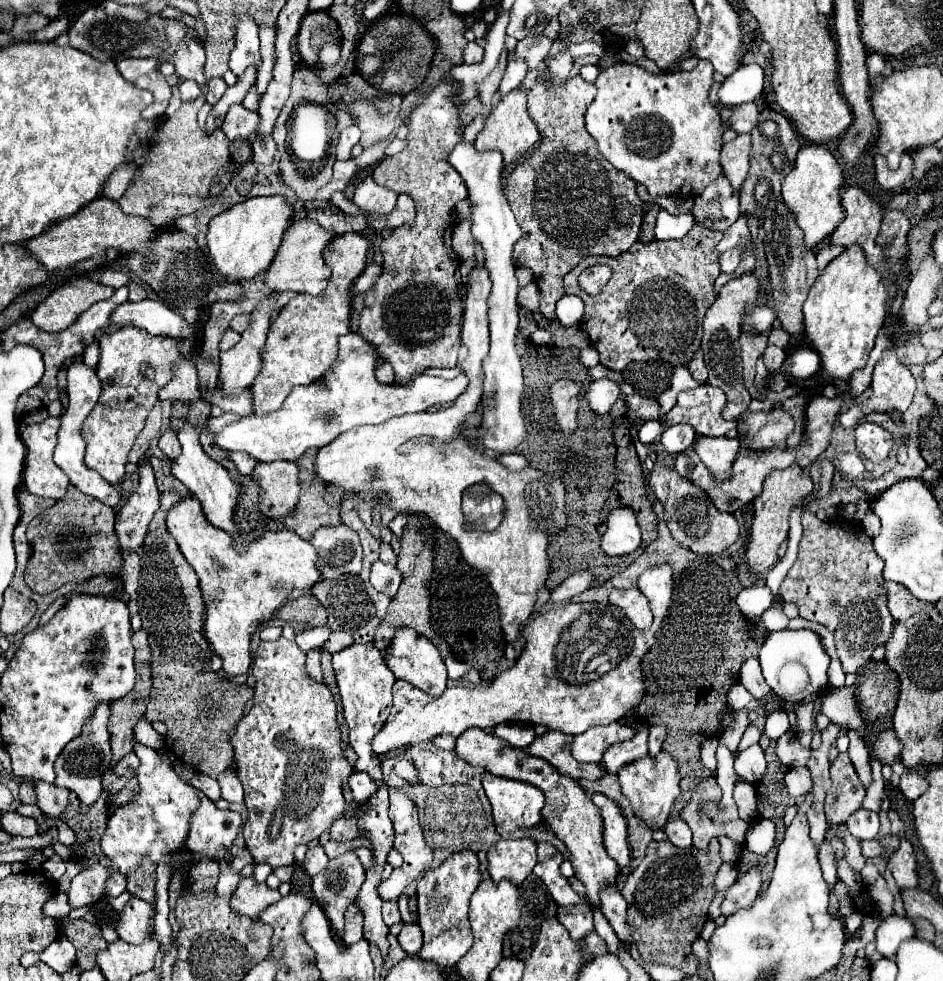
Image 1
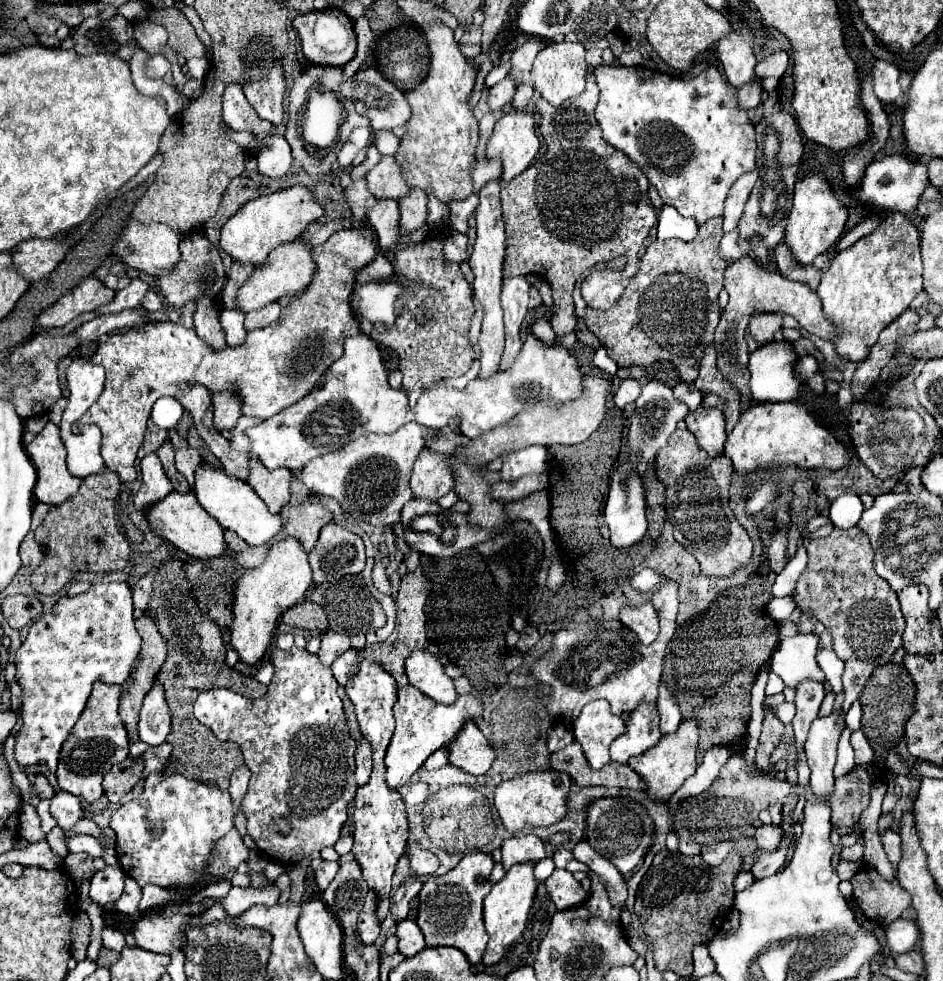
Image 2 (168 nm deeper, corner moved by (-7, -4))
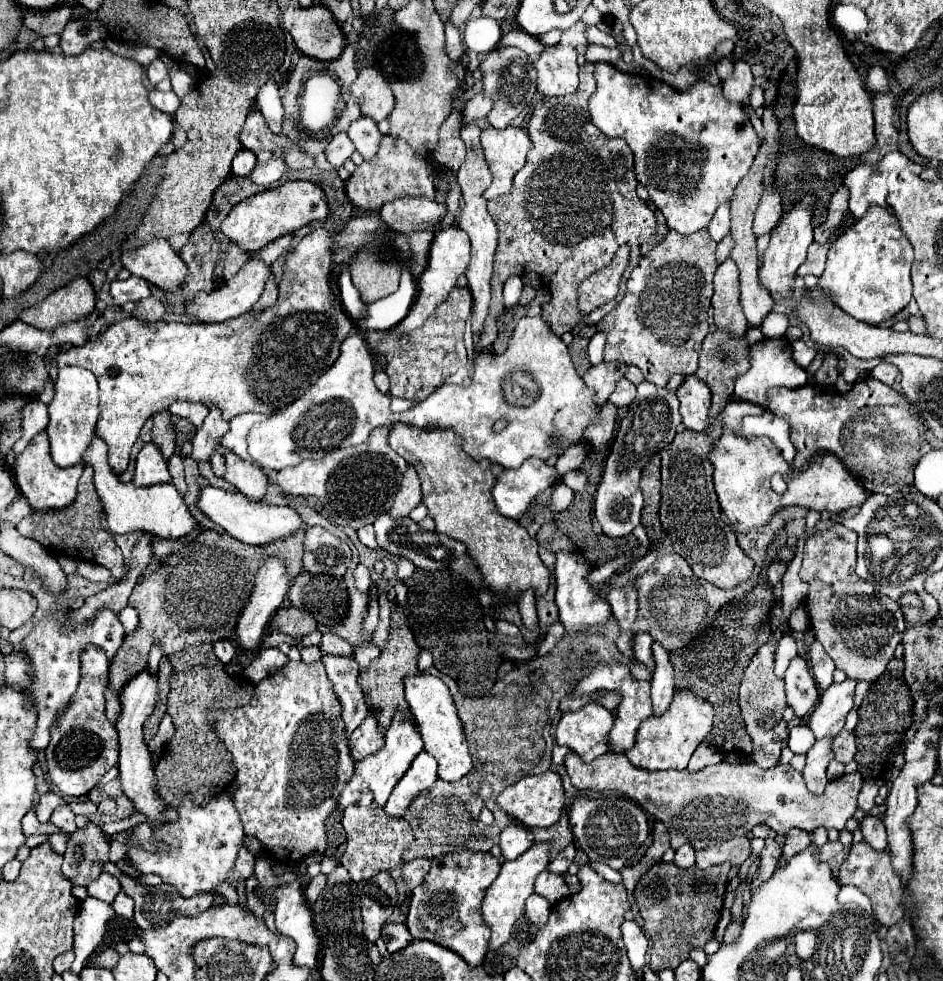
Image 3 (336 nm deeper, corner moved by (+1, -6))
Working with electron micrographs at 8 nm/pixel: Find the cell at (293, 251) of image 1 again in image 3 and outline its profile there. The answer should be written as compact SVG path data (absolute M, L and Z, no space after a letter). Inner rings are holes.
M251 256L243 264L243 268L231 280L227 280L221 288L209 292L209 294L199 294L193 302L185 302L185 314L193 316L201 322L225 322L225 320L231 320L235 316L241 316L241 314L249 312L251 306L259 300L259 296L263 294L265 284L271 278L271 274L273 274L271 266L267 266L261 258Z

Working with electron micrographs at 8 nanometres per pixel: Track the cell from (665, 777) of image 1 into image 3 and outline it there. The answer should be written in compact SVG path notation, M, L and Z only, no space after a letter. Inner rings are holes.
M675 692L671 708L663 716L659 718L651 716L639 726L635 746L627 750L625 756L633 766L651 770L651 772L653 770L685 770L695 748L711 732L711 722L713 722L713 706L709 702L703 702L701 698L687 692Z

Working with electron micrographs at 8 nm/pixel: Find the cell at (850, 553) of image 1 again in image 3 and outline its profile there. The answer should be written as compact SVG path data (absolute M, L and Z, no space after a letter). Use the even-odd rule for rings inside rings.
M833 524L825 532L817 532L805 542L805 556L799 576L803 582L809 584L805 606L811 614L811 628L815 632L815 638L823 644L835 666L843 670L847 678L875 682L885 672L887 664L893 660L895 648L901 642L901 632L905 630L905 618L895 600L875 592L875 588L867 580L855 574L855 548L857 534L843 524Z

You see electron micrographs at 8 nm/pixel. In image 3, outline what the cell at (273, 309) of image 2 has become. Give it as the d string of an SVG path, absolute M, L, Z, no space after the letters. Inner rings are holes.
M271 278L271 282L267 282L265 292L261 294L259 302L253 306L253 312L263 312L263 310L275 306L275 302L277 302L277 284L275 284L275 280Z

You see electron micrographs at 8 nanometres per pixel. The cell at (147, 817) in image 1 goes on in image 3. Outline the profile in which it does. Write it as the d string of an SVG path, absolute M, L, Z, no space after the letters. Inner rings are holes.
M187 794L177 806L177 822L153 828L153 842L163 842L163 850L145 850L139 844L127 844L127 858L143 874L161 876L165 884L171 884L181 896L195 896L201 892L213 892L221 884L227 872L233 868L239 846L243 844L243 826L229 794L217 794L207 804L195 804Z

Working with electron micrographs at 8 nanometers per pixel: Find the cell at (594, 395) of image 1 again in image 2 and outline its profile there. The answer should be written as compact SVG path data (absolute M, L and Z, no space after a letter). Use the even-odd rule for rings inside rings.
M621 380L619 388L615 390L613 402L615 402L617 408L625 408L627 404L631 404L631 402L637 400L639 392L641 392L641 384L637 380Z

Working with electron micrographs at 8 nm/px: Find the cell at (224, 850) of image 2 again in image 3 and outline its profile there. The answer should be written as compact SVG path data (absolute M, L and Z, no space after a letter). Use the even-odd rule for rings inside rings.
M241 846L239 854L237 854L237 860L235 860L235 866L233 866L231 874L227 876L227 882L233 884L241 878L249 878L253 874L253 862L255 862L255 856L245 846Z

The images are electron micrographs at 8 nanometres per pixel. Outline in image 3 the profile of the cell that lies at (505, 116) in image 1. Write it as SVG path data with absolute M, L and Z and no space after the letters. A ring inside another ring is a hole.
M507 126L505 130L485 128L481 132L481 148L493 172L493 182L485 190L485 198L491 200L511 190L513 176L525 164L531 140L527 136L527 130L523 128L515 126Z

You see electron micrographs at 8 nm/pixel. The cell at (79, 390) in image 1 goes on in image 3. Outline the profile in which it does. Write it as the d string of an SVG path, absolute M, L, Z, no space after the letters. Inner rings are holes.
M81 366L59 368L59 376L55 380L55 398L47 406L49 408L49 442L51 442L51 458L59 468L69 468L83 464L83 454L95 436L95 422L99 416L99 398L97 398L97 380L91 370Z

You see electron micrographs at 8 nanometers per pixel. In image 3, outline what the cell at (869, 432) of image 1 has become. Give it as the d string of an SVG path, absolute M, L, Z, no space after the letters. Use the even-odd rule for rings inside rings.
M867 378L855 382L853 388L845 394L835 392L835 396L833 392L823 392L821 388L809 384L801 386L799 390L777 388L769 392L767 408L779 418L783 416L789 418L791 440L793 446L797 448L797 456L793 460L797 470L801 470L815 452L833 452L849 472L861 478L867 492L893 494L913 482L913 468L923 456L923 424L917 418L913 406L907 404L905 398L899 392L895 392L891 386L885 386L875 378Z

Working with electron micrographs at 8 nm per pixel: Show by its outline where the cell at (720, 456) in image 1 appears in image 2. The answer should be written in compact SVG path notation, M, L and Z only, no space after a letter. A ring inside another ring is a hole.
M697 408L685 418L687 430L697 436L697 442L707 454L719 456L723 454L725 444L725 416L719 408Z

